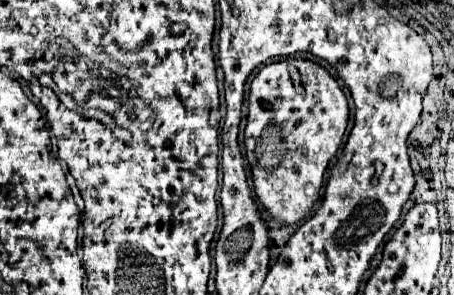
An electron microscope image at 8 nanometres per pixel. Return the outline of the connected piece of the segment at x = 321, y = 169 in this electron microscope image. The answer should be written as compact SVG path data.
M286 58L266 64L256 74L248 94L248 122L244 130L244 148L252 170L254 194L262 204L262 208L274 218L274 222L290 226L308 216L314 202L318 200L324 182L322 176L328 168L328 162L340 148L346 124L348 124L346 96L340 90L338 82L320 64L302 58Z

